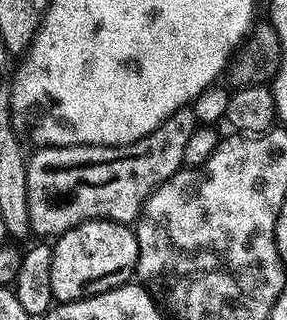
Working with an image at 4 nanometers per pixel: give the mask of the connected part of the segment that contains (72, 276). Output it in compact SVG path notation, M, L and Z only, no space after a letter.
M95 220L92 222L81 222L70 230L57 235L52 249L52 292L55 303L79 302L81 298L91 298L97 294L108 292L117 286L125 286L135 277L134 269L138 263L138 245L133 229L121 222L107 222Z

